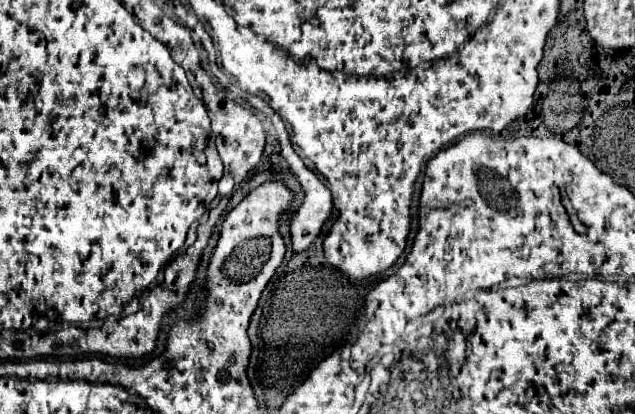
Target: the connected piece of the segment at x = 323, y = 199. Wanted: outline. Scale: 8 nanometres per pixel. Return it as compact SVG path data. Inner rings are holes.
M277 129L279 131L279 145L281 145L281 153L285 155L285 159L287 159L287 165L289 165L289 171L297 177L297 181L299 181L299 185L301 185L301 189L303 189L303 193L305 193L305 197L303 197L303 203L301 203L301 207L295 211L295 213L291 213L291 217L289 217L289 235L291 235L291 245L293 245L293 249L295 251L303 251L303 249L307 249L315 239L317 239L317 235L319 235L319 231L321 231L321 227L323 227L323 223L325 223L325 219L329 217L329 213L331 213L331 207L333 207L333 199L331 199L331 191L319 181L319 177L313 173L313 171L309 171L307 167L305 167L305 163L299 159L299 155L295 153L295 149L293 149L293 145L291 145L291 139L289 139L289 133L285 133L285 129Z

